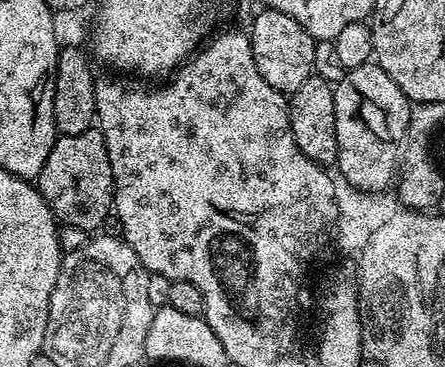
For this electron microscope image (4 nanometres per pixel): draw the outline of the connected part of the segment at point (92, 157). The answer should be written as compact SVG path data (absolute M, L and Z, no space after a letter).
M91 129L75 135L58 135L48 153L48 161L44 161L44 169L40 169L36 186L53 211L55 220L68 227L78 227L87 233L97 232L104 217L114 210L112 165L108 161L108 149L104 145L101 131Z

